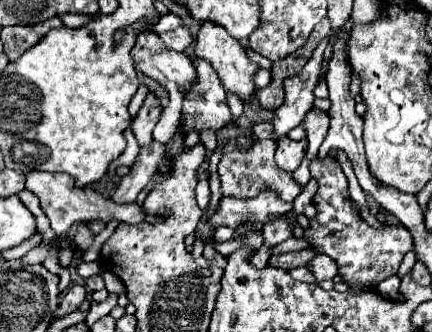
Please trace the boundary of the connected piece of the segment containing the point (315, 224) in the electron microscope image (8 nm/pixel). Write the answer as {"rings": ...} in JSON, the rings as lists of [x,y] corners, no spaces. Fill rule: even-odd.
{"rings":[[[332,150],[324,160],[314,158],[310,162],[310,174],[318,182],[318,190],[314,196],[316,216],[310,220],[310,228],[306,228],[304,238],[310,242],[314,252],[330,256],[338,264],[338,274],[346,284],[352,286],[354,292],[376,290],[376,284],[394,276],[404,254],[412,248],[413,239],[404,226],[372,228],[368,226],[356,208],[352,206],[348,194],[348,178],[344,176],[340,164],[336,162],[336,152]]]}

